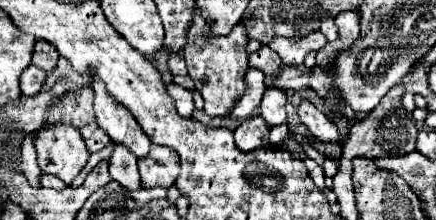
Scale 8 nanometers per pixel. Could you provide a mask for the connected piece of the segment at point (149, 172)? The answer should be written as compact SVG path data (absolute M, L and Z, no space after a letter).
M153 146L147 158L139 160L139 172L141 172L141 184L145 188L153 186L173 186L175 178L179 174L179 158L177 154L167 146Z

